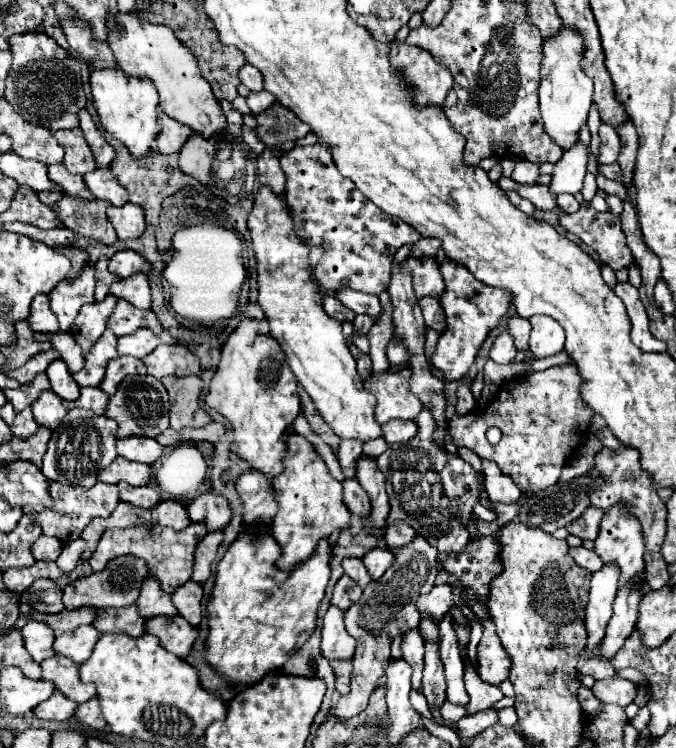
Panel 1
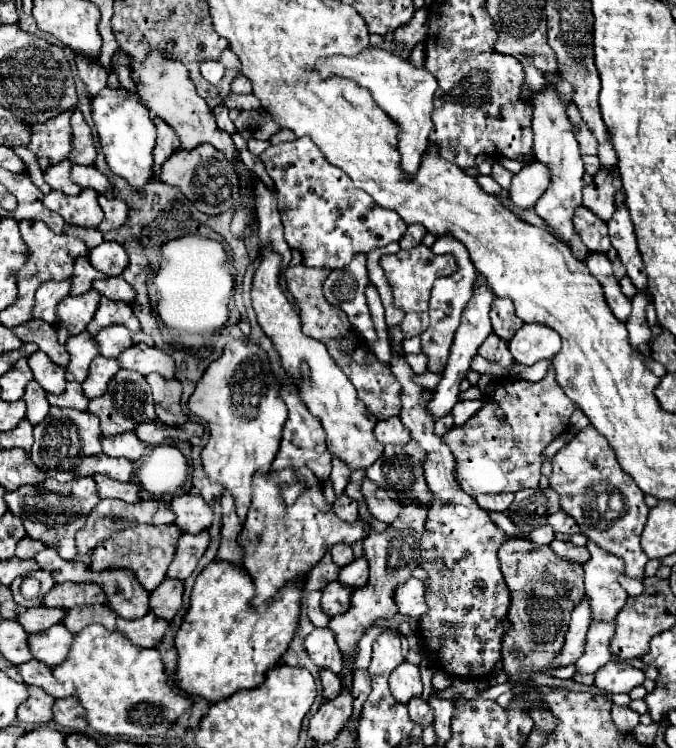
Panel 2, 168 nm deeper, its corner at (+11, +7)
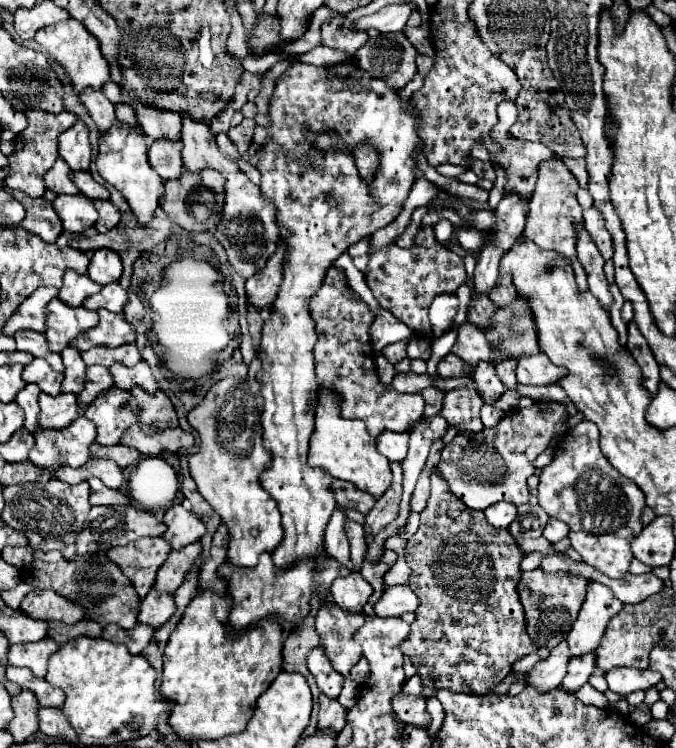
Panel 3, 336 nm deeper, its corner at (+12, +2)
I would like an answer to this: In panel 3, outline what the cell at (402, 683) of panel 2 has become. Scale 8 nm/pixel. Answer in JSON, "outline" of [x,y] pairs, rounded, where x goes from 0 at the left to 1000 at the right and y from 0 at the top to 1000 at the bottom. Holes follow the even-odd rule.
{"outline":[[[595,925],[580,933],[580,947],[598,968],[633,971],[636,965],[636,957],[630,952],[630,936],[624,930],[609,930],[609,928]]]}

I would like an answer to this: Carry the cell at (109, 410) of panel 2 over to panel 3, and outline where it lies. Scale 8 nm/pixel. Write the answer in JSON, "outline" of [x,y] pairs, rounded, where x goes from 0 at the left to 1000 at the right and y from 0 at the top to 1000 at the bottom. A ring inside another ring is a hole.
{"outline":[[[166,516],[127,545],[124,556],[145,572],[142,591],[151,596],[169,596],[178,594],[189,570],[207,564],[207,543],[192,521]]]}

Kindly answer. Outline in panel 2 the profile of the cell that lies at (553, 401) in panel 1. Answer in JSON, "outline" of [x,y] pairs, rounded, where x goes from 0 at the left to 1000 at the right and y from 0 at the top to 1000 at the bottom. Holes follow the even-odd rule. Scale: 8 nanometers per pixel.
{"outline":[[[812,491],[806,507],[794,512],[756,509],[759,507],[741,507],[726,528],[738,544],[762,547],[762,552],[747,552],[744,566],[729,555],[729,539],[723,539],[688,568],[670,571],[655,584],[676,619],[676,646],[697,664],[706,664],[709,659],[765,659],[771,654],[794,654],[803,619],[800,603],[842,571],[842,557],[854,547],[824,515],[818,491]]]}

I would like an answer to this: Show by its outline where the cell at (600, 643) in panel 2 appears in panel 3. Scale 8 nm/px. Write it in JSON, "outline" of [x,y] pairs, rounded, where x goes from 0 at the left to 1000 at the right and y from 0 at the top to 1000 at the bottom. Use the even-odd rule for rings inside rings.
{"outline":[[[864,874],[858,880],[846,880],[840,888],[840,901],[831,909],[831,917],[837,925],[849,925],[858,917],[864,917],[870,912],[870,906],[876,904],[879,893],[882,893],[882,874]]]}

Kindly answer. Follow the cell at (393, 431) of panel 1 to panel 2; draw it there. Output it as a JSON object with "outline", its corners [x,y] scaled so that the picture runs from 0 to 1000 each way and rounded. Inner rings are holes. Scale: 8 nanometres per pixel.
{"outline":[[[575,557],[570,563],[558,563],[555,568],[555,587],[567,595],[599,595],[605,590],[605,576],[593,568],[590,557]]]}

